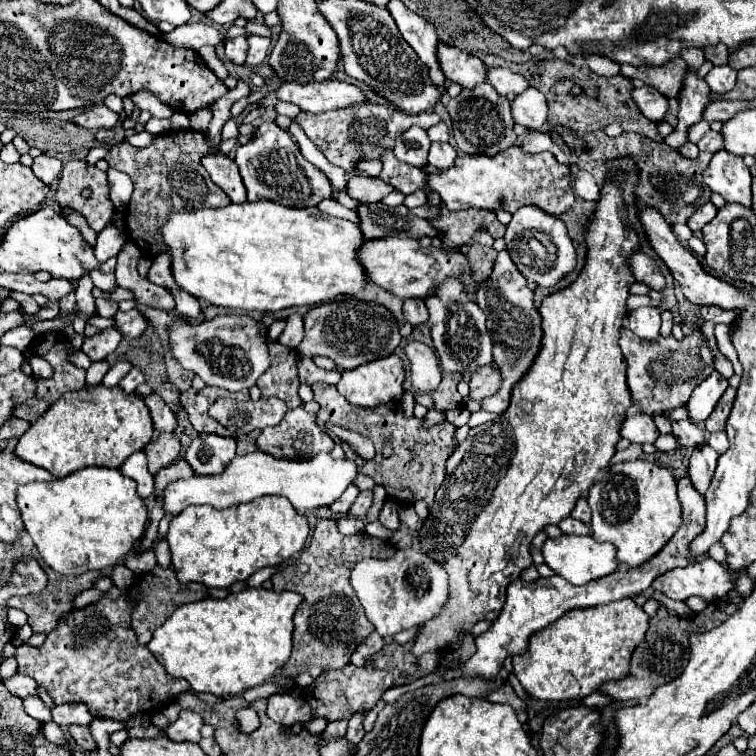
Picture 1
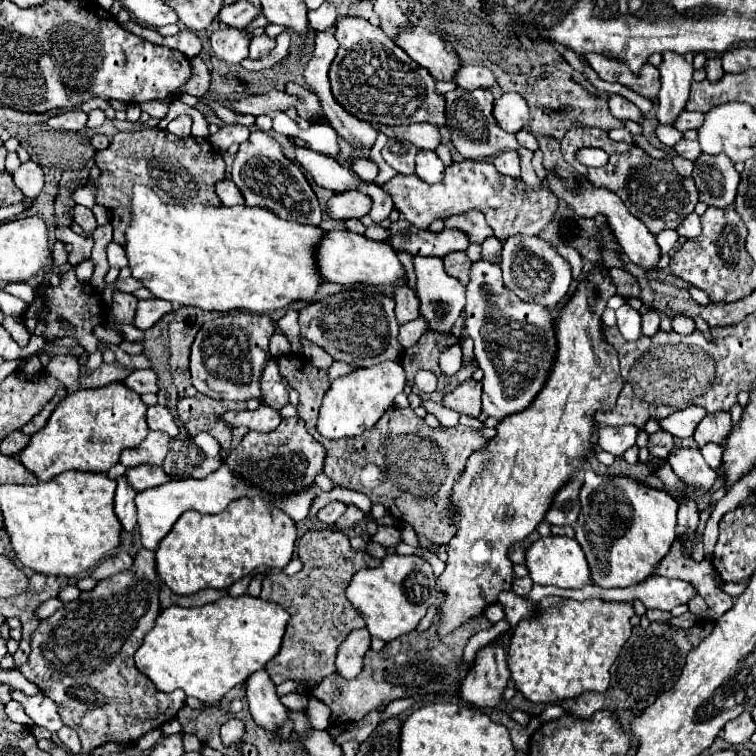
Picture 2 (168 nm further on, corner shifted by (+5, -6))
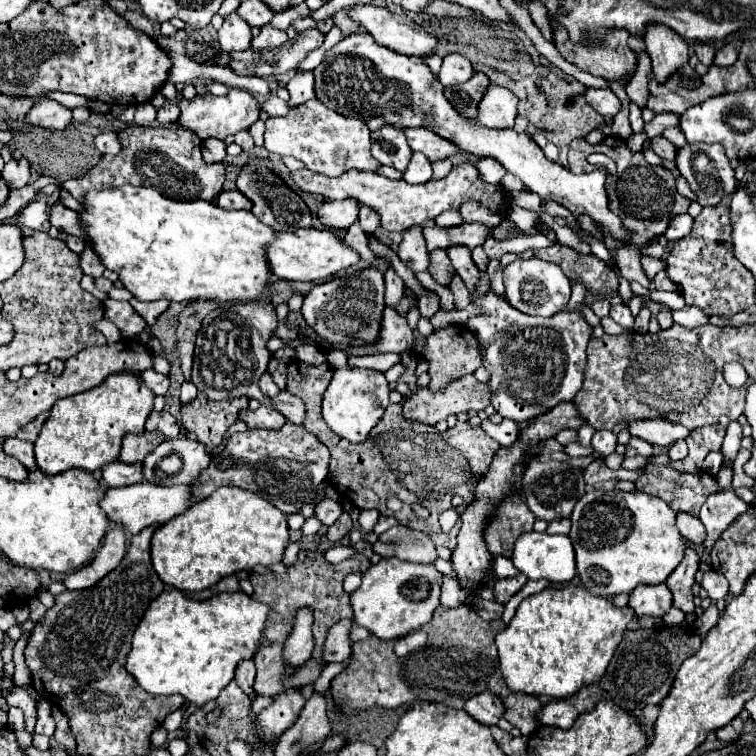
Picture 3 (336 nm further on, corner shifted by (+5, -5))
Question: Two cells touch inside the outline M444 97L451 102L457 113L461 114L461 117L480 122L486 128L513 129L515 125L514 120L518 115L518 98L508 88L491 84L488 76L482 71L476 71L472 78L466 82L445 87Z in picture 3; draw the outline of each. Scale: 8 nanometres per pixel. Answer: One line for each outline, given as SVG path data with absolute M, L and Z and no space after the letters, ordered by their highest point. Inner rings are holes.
M476 71L470 80L459 85L448 86L444 89L446 97L456 108L461 117L477 121L480 99L490 84L490 79L482 71Z
M489 84L480 99L477 122L491 129L513 129L518 98L508 88Z

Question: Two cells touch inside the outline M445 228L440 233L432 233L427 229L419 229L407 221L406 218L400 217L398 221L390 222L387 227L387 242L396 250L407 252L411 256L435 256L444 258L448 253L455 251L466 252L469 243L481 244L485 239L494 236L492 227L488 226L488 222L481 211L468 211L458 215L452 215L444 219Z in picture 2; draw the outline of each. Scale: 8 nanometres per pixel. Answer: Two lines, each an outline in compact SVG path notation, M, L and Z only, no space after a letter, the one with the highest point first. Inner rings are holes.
M468 211L458 215L452 215L444 219L445 229L457 229L467 235L469 243L481 244L485 239L494 236L492 227L488 226L488 222L481 211Z
M400 217L390 222L387 227L387 242L396 250L407 252L411 256L435 256L444 258L455 251L466 252L469 241L467 235L457 229L443 229L440 233L432 233L427 229L419 229Z

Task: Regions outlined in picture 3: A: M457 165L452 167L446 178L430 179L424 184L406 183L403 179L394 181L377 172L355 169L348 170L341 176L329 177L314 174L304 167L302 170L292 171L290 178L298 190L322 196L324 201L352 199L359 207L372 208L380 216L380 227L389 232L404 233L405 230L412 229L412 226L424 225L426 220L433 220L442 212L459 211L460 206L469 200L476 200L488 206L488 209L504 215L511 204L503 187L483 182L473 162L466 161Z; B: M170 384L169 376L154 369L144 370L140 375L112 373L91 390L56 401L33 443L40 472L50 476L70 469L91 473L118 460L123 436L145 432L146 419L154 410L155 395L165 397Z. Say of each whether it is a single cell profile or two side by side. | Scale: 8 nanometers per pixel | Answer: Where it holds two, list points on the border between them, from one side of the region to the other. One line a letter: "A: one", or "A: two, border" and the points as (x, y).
A: one
B: two, border (140, 375), (144, 384), (154, 395)

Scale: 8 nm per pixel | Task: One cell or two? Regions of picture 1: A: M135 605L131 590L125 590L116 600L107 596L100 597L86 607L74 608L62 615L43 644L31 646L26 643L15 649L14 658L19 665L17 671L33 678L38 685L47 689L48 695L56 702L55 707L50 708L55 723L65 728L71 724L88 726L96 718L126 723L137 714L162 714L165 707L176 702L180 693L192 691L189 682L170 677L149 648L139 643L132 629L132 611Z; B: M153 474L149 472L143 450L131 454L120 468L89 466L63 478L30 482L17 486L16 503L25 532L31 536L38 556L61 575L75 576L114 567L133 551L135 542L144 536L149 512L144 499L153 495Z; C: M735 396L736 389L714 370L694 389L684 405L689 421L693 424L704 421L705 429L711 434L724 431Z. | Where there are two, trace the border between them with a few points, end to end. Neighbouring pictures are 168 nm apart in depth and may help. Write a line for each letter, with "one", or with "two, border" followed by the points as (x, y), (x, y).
A: two, border (56, 704), (80, 702), (96, 717)
B: two, border (120, 468), (126, 476), (133, 480), (136, 494), (143, 500)
C: two, border (728, 385), (716, 403), (705, 421)

